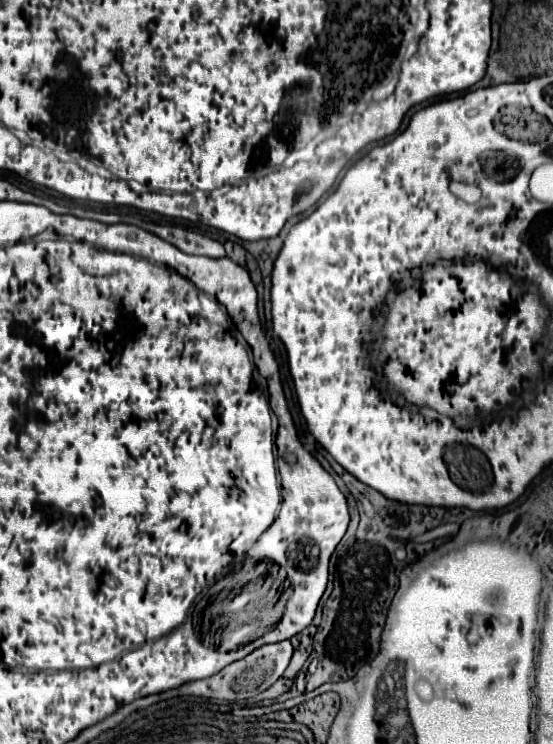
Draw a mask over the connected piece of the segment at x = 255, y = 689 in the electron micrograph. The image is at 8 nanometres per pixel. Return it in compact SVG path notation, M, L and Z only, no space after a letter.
M290 639L286 641L278 641L278 643L270 643L270 645L262 645L258 647L254 653L246 655L240 661L234 661L232 665L226 665L220 673L208 677L208 679L200 679L200 681L190 681L188 685L180 685L176 689L172 689L168 693L168 697L174 695L196 695L196 697L212 697L212 699L226 699L226 701L248 701L252 697L256 697L260 691L268 689L272 683L276 683L276 679L284 673L284 669L288 667L290 659L292 659L292 643Z

